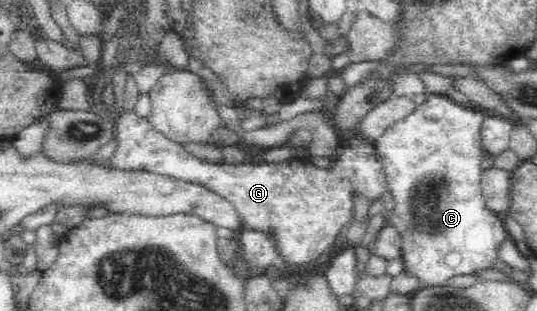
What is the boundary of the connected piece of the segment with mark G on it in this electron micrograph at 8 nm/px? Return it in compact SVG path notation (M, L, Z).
M125 111L124 116L117 123L117 147L110 161L114 161L115 165L122 168L159 172L208 185L234 203L242 221L242 229L267 237L273 244L275 255L288 268L302 268L302 266L306 268L306 266L320 266L320 264L331 262L330 254L338 238L353 222L354 204L360 199L371 202L380 198L387 189L387 180L373 142L364 139L356 132L351 133L346 139L340 139L336 152L328 161L292 157L281 162L256 164L256 166L224 162L212 164L202 162L192 153L185 151L180 143L157 132L146 117L137 116L132 111Z

